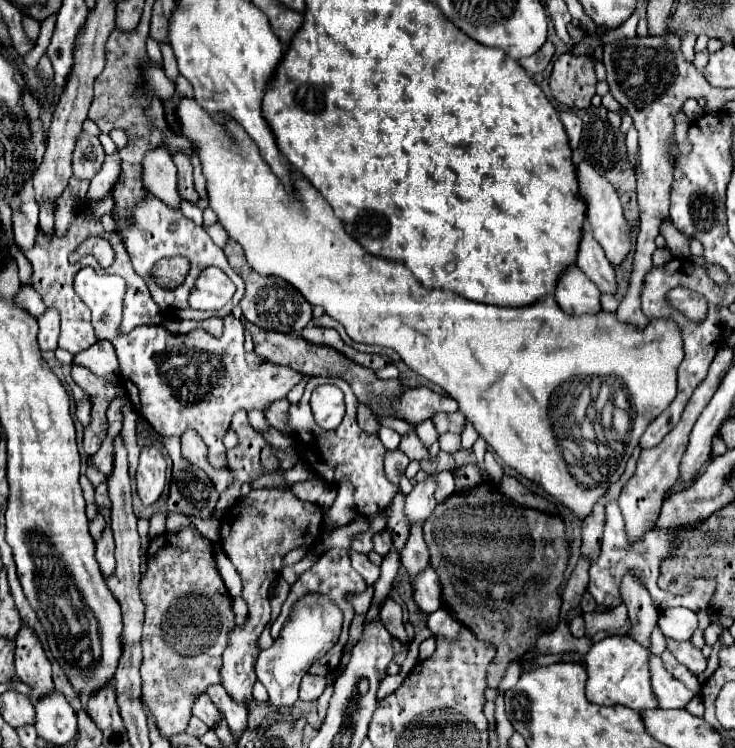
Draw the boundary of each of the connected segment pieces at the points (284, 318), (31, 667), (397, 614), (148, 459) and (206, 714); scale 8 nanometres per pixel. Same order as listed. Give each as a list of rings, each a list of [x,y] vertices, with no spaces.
[[[229,239],[227,245],[223,247],[229,265],[241,275],[241,279],[245,281],[245,295],[241,299],[241,309],[243,309],[243,317],[247,321],[251,321],[253,325],[267,329],[267,331],[279,331],[279,333],[301,333],[305,329],[305,325],[313,319],[313,307],[307,303],[307,299],[287,281],[279,279],[279,277],[271,277],[271,275],[259,275],[257,271],[251,269],[251,265],[247,263],[243,249]]]
[[[25,625],[15,639],[15,673],[23,683],[31,685],[31,701],[43,699],[53,691],[51,663],[39,637]]]
[[[385,599],[385,603],[381,605],[381,611],[379,611],[379,617],[381,617],[383,625],[387,627],[387,631],[395,639],[399,639],[403,645],[409,645],[411,643],[411,639],[409,639],[409,635],[405,631],[405,625],[401,621],[403,611],[401,611],[401,607],[393,599]]]
[[[145,445],[141,449],[135,481],[137,493],[145,507],[153,505],[161,497],[165,487],[165,459],[155,445]]]
[[[199,695],[199,699],[193,705],[193,715],[199,717],[209,729],[213,729],[221,721],[221,713],[213,705],[213,701],[209,699],[209,695]]]

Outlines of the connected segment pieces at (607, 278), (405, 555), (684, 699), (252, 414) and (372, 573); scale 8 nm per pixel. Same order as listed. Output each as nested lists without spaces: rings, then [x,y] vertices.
[[[591,231],[583,233],[581,249],[579,249],[579,257],[577,257],[577,267],[599,287],[601,293],[615,295],[615,291],[617,291],[615,269],[607,261],[601,245],[593,239]]]
[[[415,527],[415,531],[411,531],[411,533],[413,535],[407,539],[407,545],[401,553],[401,563],[407,569],[407,573],[411,577],[415,577],[429,565],[429,549],[421,535],[421,529]]]
[[[651,655],[651,683],[659,699],[661,709],[685,709],[687,703],[695,697],[681,681],[675,681],[665,669],[657,655]]]
[[[252,410],[249,411],[247,415],[251,426],[255,430],[260,432],[269,427],[268,423],[265,421],[265,416],[262,411]]]
[[[351,551],[351,563],[353,563],[353,567],[357,569],[357,573],[365,579],[367,585],[375,585],[375,583],[377,583],[381,571],[379,571],[377,565],[373,565],[373,563],[367,559],[367,555],[361,555],[361,553]]]

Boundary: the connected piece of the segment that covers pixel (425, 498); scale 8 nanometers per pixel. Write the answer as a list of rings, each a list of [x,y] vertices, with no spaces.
[[[423,481],[413,487],[413,491],[405,499],[405,515],[409,519],[409,527],[423,525],[431,515],[431,505],[435,505],[435,481]]]

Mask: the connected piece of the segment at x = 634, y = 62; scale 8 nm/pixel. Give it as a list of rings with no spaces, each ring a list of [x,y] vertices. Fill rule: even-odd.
[[[667,31],[659,37],[633,37],[619,39],[603,47],[603,65],[607,69],[607,83],[613,97],[627,107],[633,123],[639,131],[639,147],[641,147],[641,173],[637,175],[637,197],[639,197],[639,235],[637,235],[637,251],[633,263],[633,275],[629,283],[627,297],[621,301],[617,309],[617,319],[621,323],[633,325],[635,329],[643,329],[649,319],[641,313],[639,289],[643,287],[643,277],[653,267],[651,257],[655,247],[655,237],[659,235],[659,225],[665,215],[669,215],[669,189],[673,183],[673,163],[669,157],[669,143],[675,131],[675,113],[683,107],[685,99],[701,93],[701,73],[689,63],[681,53],[681,39]]]

